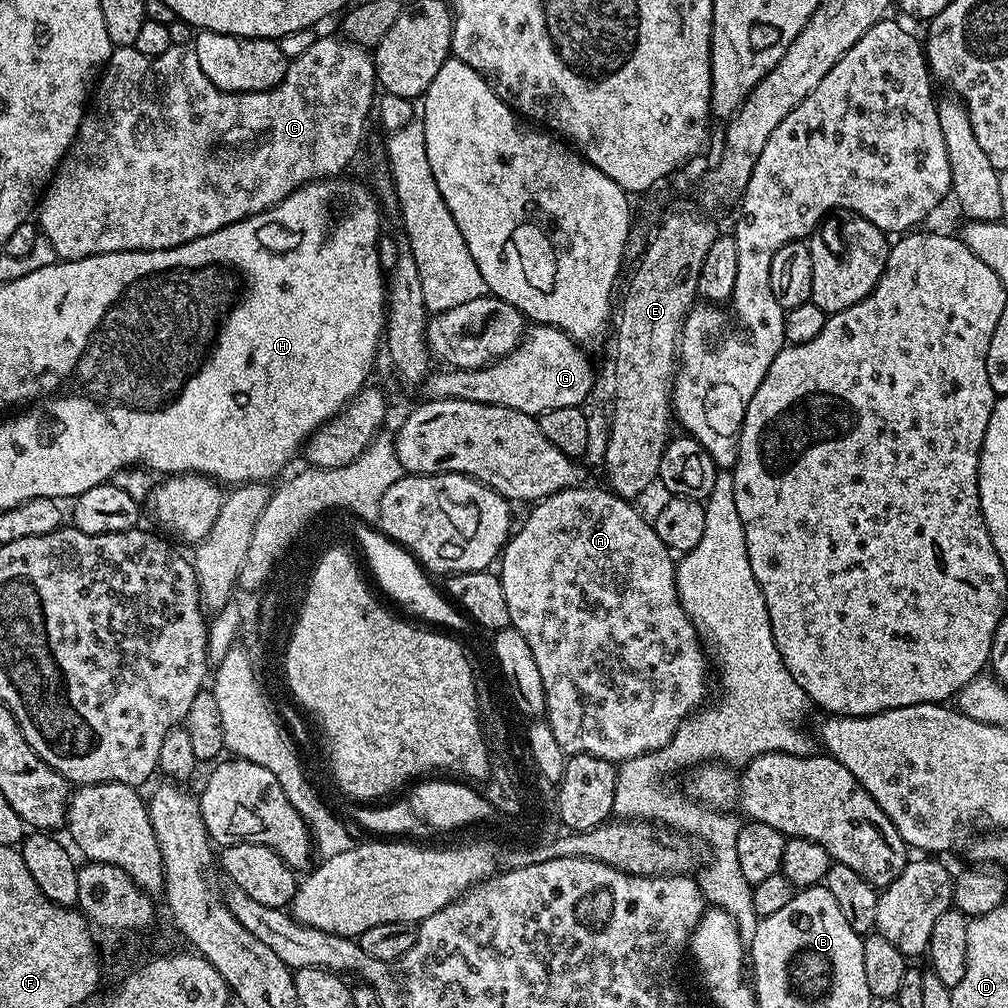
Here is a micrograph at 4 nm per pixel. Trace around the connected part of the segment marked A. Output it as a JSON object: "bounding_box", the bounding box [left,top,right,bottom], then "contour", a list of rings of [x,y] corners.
{"bounding_box":[498,487,708,762],"contour":[[[584,487],[564,488],[531,505],[532,513],[525,518],[524,525],[521,528],[519,525],[504,545],[498,560],[498,575],[502,582],[502,594],[506,594],[506,607],[510,609],[510,625],[522,634],[522,638],[526,638],[526,646],[530,646],[530,654],[534,654],[534,662],[538,662],[538,674],[542,674],[546,694],[546,719],[550,730],[554,730],[558,746],[562,746],[568,756],[590,754],[603,760],[623,762],[666,746],[682,721],[705,703],[704,691],[708,688],[704,681],[706,648],[686,610],[682,610],[680,596],[676,593],[674,556],[662,538],[658,538],[655,527],[640,517],[635,503],[624,500],[607,487]]]}

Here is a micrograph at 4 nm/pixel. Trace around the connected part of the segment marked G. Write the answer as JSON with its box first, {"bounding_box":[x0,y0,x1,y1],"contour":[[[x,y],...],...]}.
{"bounding_box":[423,323,592,417],"contour":[[[533,323],[523,340],[509,356],[495,360],[484,368],[458,368],[429,371],[423,377],[424,396],[430,400],[465,400],[502,406],[539,417],[546,410],[562,406],[581,407],[592,392],[592,364],[587,351],[553,324]]]}

